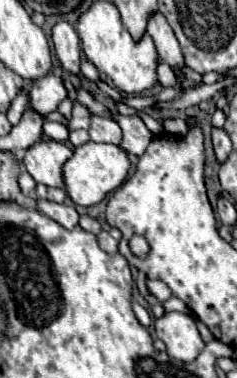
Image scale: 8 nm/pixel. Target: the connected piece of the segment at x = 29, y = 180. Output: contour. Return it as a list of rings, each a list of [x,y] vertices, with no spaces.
[[[21,171],[19,173],[19,187],[21,187],[23,195],[31,195],[35,191],[35,179],[27,171]]]

